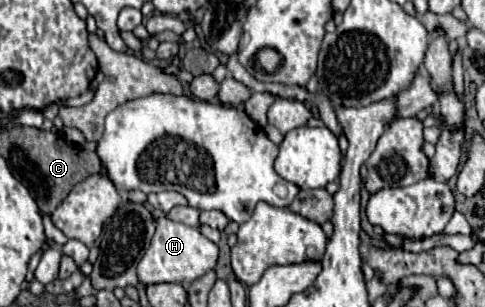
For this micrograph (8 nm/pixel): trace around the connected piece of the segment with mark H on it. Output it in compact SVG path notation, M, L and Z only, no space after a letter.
M166 216L156 220L156 234L152 238L150 250L142 256L138 264L138 278L144 284L158 284L158 282L178 282L188 286L196 278L204 276L208 270L216 266L218 260L218 246L210 242L206 236L200 234L198 228L172 222Z

